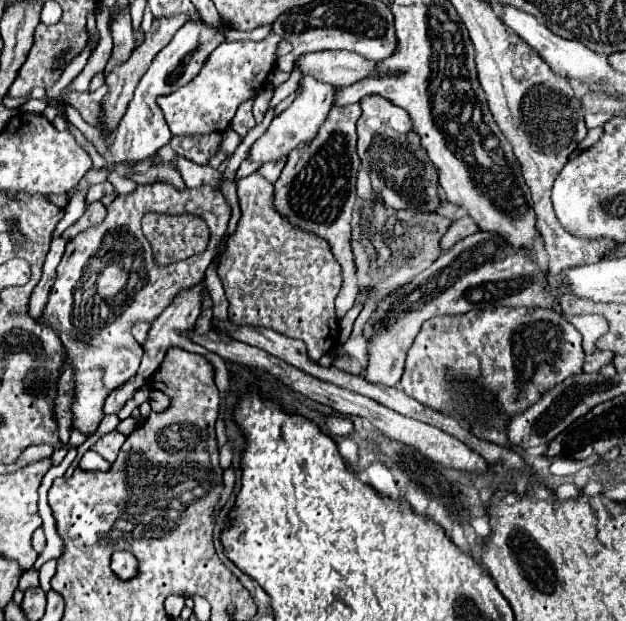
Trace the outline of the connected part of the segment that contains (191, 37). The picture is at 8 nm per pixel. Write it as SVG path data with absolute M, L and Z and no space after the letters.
M204 21L200 23L184 23L184 27L178 29L178 33L174 35L174 39L154 57L150 69L144 73L144 77L140 79L132 101L128 103L128 109L124 113L124 117L120 119L118 127L116 127L116 137L114 143L110 147L110 161L112 163L138 163L144 161L152 155L156 155L172 137L164 115L160 113L160 107L156 103L158 97L164 97L176 89L180 89L182 85L190 83L200 67L204 65L204 61L208 59L208 55L222 43L222 33L208 27Z

